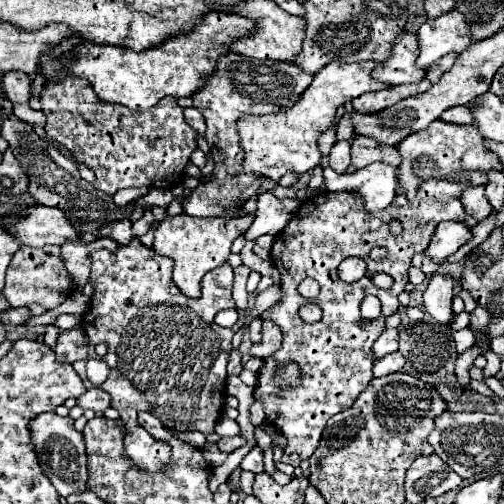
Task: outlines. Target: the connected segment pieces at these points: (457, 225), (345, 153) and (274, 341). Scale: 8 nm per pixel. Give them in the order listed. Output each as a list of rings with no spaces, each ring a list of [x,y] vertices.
[[[449,220],[449,222],[439,222],[435,228],[435,234],[425,250],[425,256],[431,258],[433,262],[441,264],[457,252],[459,246],[463,246],[467,240],[471,240],[471,230],[465,226],[465,222],[459,220]]]
[[[337,140],[331,148],[329,154],[329,166],[337,172],[337,174],[345,174],[347,166],[351,160],[351,152],[349,152],[349,140]]]
[[[263,320],[263,328],[261,328],[261,342],[251,344],[251,356],[257,358],[267,358],[271,354],[277,352],[277,348],[281,346],[281,330],[275,322],[271,320]]]

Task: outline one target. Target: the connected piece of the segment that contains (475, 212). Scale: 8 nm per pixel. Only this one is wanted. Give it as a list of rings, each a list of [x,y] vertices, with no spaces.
[[[483,186],[465,190],[465,194],[461,196],[461,202],[465,206],[465,212],[469,216],[473,216],[475,220],[483,220],[493,212],[493,208],[489,206],[489,200],[485,198],[485,188]]]

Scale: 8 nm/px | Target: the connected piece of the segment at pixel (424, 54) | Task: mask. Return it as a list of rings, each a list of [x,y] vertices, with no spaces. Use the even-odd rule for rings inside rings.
[[[451,10],[449,14],[443,14],[435,20],[427,20],[417,30],[419,40],[419,56],[415,64],[419,68],[433,66],[441,56],[449,52],[463,52],[471,44],[469,28],[465,24],[465,18]]]

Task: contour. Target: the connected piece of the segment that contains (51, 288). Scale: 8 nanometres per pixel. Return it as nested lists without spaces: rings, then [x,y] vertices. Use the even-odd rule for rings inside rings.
[[[21,246],[13,254],[13,260],[7,268],[7,282],[3,288],[3,296],[11,306],[29,306],[35,302],[41,304],[45,310],[51,310],[71,294],[71,288],[73,286],[61,260],[61,250],[57,246],[43,246],[43,248]]]

